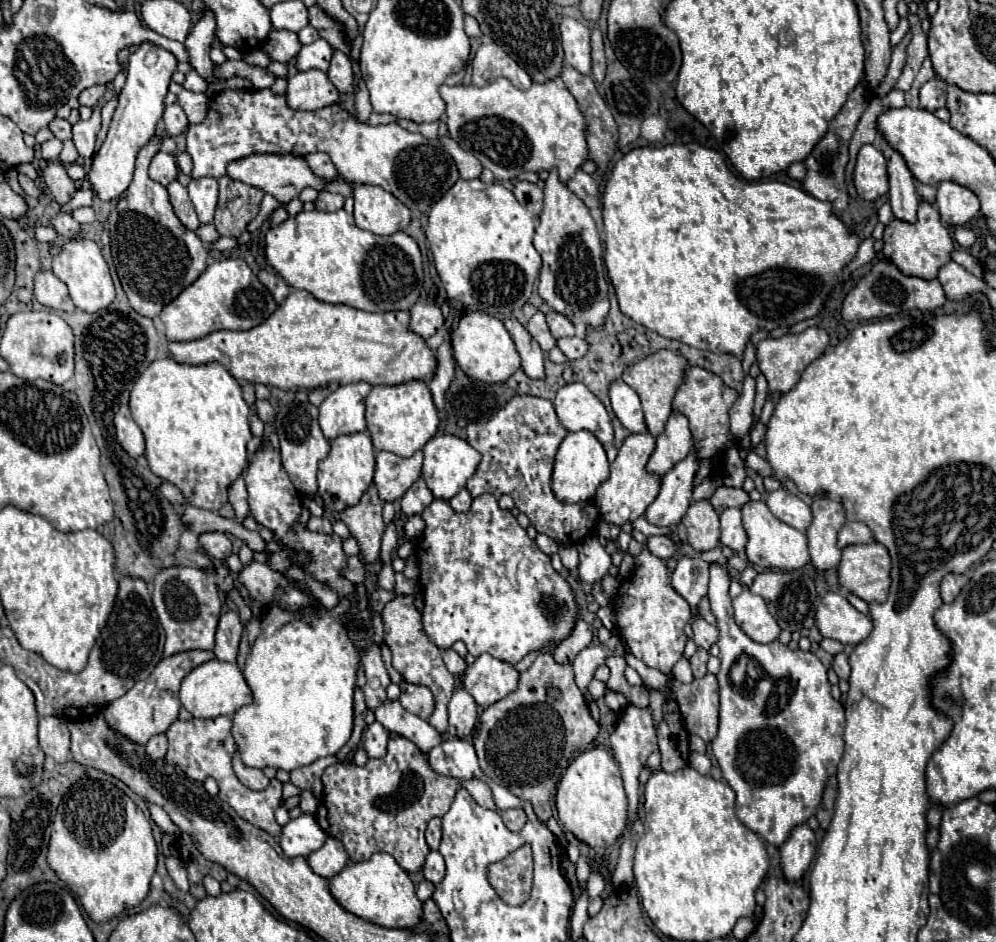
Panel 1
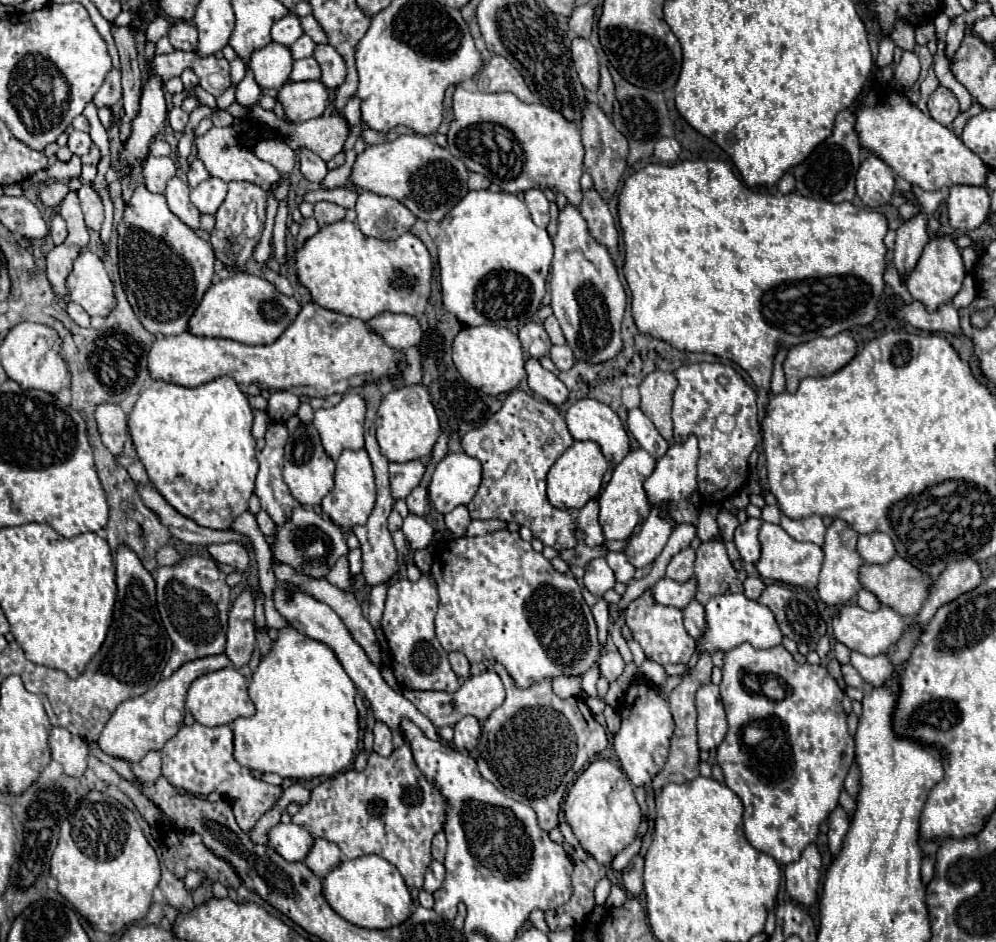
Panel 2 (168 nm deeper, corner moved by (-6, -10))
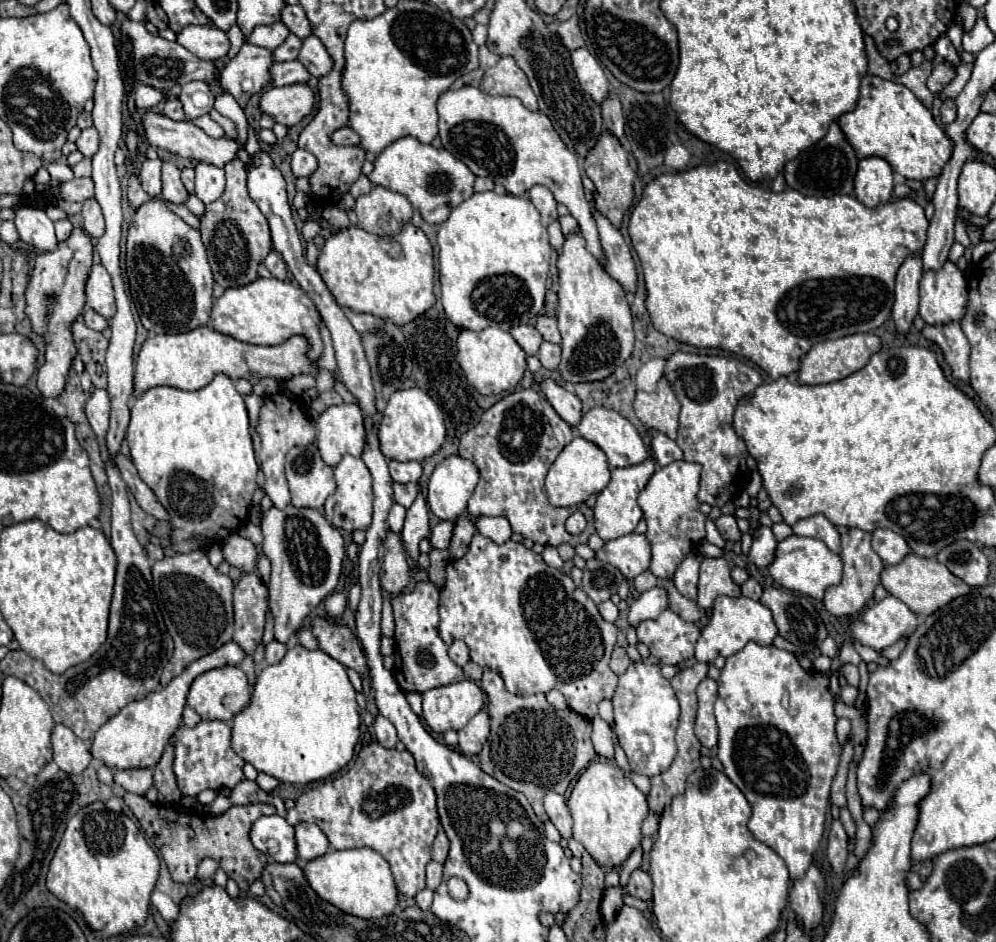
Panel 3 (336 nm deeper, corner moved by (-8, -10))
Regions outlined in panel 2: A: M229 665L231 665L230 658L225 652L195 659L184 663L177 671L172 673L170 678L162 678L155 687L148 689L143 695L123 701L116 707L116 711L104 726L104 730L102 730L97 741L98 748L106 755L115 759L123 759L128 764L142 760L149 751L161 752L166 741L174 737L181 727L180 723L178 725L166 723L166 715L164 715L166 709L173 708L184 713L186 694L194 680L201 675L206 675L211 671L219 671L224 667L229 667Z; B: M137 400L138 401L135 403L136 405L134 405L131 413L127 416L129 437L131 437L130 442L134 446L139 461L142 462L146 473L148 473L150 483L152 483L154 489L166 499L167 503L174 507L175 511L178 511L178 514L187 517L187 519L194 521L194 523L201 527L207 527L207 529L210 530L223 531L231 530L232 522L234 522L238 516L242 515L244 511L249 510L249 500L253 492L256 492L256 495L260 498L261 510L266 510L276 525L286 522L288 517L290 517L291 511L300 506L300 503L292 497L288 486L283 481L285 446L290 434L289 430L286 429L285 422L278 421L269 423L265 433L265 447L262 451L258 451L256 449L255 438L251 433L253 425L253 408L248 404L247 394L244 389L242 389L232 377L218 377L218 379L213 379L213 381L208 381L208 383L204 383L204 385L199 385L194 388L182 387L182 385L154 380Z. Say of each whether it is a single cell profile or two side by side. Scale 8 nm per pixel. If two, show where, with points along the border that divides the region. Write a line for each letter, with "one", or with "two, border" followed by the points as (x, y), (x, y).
A: one
B: two, border (258, 451), (256, 453), (258, 470), (254, 482), (255, 491)

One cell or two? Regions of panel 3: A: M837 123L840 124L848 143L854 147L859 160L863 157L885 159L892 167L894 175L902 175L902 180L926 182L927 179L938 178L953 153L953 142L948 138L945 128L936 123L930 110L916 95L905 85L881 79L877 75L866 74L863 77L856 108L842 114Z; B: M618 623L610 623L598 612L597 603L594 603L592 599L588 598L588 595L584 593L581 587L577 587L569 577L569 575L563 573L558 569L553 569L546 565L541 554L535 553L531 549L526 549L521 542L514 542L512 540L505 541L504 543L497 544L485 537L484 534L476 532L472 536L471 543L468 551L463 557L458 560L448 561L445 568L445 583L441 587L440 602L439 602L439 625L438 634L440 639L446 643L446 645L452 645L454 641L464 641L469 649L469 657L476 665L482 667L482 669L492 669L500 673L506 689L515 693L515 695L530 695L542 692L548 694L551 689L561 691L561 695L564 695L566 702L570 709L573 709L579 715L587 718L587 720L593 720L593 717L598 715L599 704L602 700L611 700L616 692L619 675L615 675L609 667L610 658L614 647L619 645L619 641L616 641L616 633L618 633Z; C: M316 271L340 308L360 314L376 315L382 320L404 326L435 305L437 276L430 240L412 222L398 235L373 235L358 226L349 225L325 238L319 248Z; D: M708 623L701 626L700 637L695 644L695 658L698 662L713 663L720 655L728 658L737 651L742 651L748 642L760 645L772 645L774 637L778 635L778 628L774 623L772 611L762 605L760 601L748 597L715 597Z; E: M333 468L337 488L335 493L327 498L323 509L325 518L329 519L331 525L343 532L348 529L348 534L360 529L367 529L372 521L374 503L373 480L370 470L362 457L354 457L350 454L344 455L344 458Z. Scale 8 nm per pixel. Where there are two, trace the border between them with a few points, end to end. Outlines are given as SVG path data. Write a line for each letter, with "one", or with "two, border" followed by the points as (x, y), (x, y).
A: one
B: one
C: one
D: one
E: one

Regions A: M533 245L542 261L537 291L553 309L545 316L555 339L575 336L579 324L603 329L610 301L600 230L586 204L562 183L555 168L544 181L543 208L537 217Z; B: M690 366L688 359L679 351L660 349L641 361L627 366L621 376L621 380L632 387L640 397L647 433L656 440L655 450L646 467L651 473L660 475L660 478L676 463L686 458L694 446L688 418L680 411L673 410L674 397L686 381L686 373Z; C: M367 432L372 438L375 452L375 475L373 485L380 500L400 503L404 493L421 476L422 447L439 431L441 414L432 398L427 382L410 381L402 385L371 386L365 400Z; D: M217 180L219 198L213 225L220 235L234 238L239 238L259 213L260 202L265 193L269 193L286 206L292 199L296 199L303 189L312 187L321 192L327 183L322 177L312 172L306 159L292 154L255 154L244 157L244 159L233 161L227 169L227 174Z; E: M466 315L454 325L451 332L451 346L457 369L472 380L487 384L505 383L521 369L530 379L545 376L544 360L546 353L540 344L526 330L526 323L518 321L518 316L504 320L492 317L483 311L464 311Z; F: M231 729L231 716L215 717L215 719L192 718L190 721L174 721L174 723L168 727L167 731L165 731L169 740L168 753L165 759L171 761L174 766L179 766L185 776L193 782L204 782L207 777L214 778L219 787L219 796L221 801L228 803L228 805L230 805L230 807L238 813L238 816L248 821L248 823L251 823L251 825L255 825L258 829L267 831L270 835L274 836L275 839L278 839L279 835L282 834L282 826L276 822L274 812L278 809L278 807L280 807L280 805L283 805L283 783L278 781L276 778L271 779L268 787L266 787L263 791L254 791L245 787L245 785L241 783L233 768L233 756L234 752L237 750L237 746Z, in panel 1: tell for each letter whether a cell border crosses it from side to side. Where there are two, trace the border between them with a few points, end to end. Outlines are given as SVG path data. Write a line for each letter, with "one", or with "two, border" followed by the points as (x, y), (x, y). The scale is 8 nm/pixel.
A: two, border (553, 310), (562, 312), (575, 325)
B: two, border (673, 410), (665, 420), (663, 431), (655, 438)
C: two, border (420, 450), (418, 449), (406, 457), (387, 450), (376, 451)
D: two, border (226, 174), (231, 178), (251, 184), (264, 193)
E: two, border (503, 320), (503, 326), (519, 354), (521, 367)
F: one

